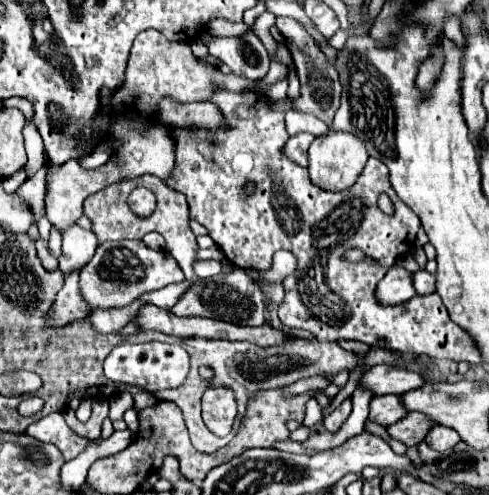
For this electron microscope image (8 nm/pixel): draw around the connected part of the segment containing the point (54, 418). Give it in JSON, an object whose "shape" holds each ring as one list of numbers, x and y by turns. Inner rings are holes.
{"shape":[[48,414,48,416,36,420,34,424,28,426,26,434,40,442,50,442,50,444,58,446,66,460,72,460,74,456,78,456,84,450,84,446,88,444,86,438,78,436,72,428,68,428,62,414]]}

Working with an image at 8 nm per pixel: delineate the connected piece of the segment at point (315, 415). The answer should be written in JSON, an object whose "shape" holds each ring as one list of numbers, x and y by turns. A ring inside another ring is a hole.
{"shape":[[312,398,312,400,308,400,308,404,306,404,306,414,304,414,304,422,302,424,306,424,306,428,310,428,312,432,322,432,322,408,320,408,320,404]]}

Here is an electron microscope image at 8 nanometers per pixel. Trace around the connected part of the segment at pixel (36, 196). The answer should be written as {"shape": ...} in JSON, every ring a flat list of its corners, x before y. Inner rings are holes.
{"shape":[[38,170,34,174,34,178,26,180,20,186,18,194,30,204,30,208,34,212,34,220,38,222,38,218,42,216,42,196,44,196,44,174,42,174,42,170]]}

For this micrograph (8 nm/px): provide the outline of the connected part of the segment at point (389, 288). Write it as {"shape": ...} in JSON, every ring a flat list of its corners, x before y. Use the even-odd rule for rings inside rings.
{"shape":[[402,266,390,268,390,272,382,278,382,282,376,288,376,294,378,294,376,298,382,304,402,304,402,302,410,300,412,296,416,296,412,278,414,278,414,274]]}

